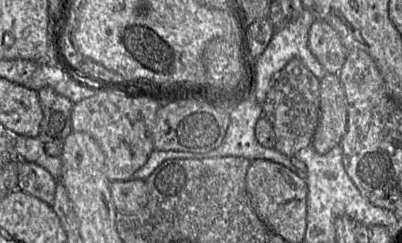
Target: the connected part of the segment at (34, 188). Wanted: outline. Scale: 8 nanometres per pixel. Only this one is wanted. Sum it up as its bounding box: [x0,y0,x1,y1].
[18,160,57,206]

